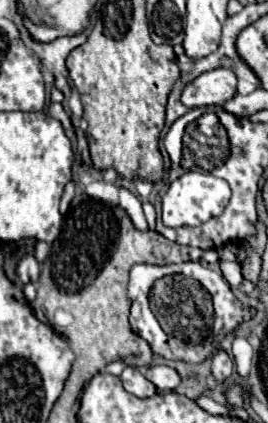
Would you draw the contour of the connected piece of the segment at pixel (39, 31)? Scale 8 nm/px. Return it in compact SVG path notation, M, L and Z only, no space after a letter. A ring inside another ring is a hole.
M24 17L24 24L29 31L30 35L37 42L49 43L58 37L73 36L67 35L63 29L57 29L57 27L49 27L47 25L34 24L29 18Z

